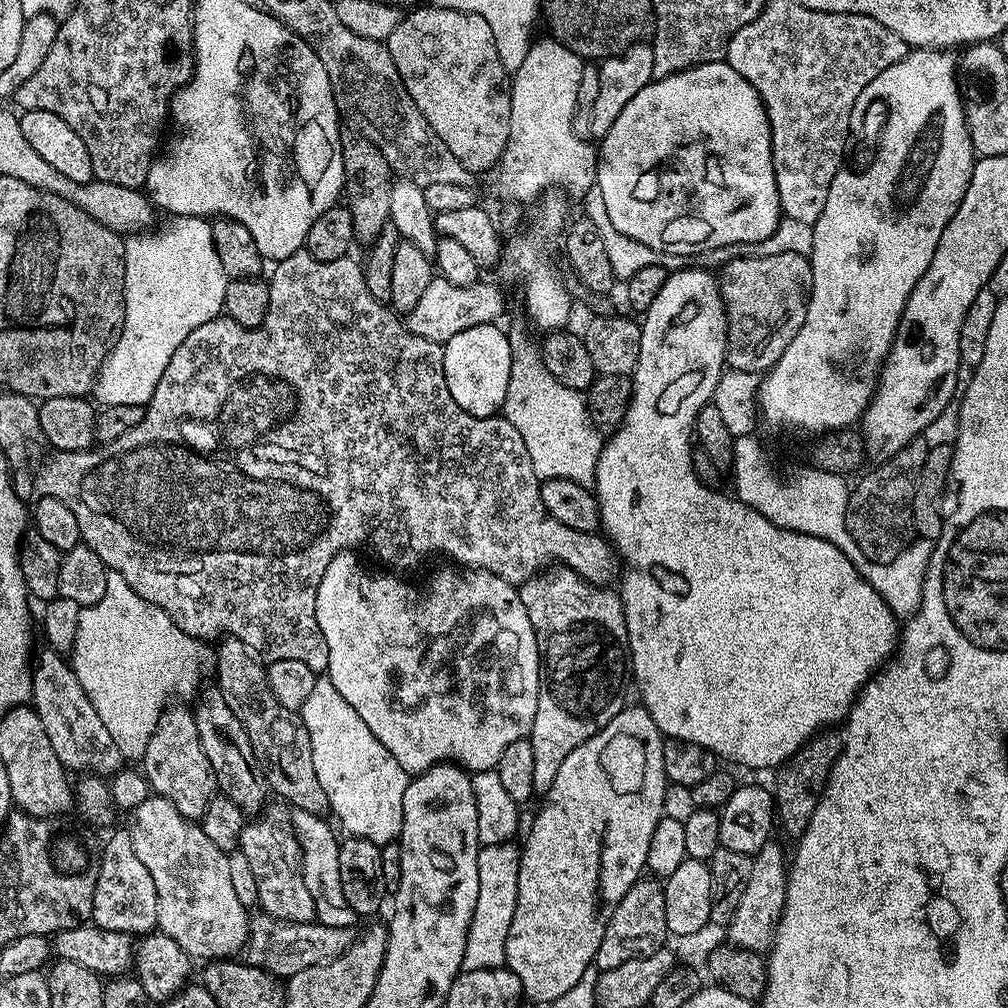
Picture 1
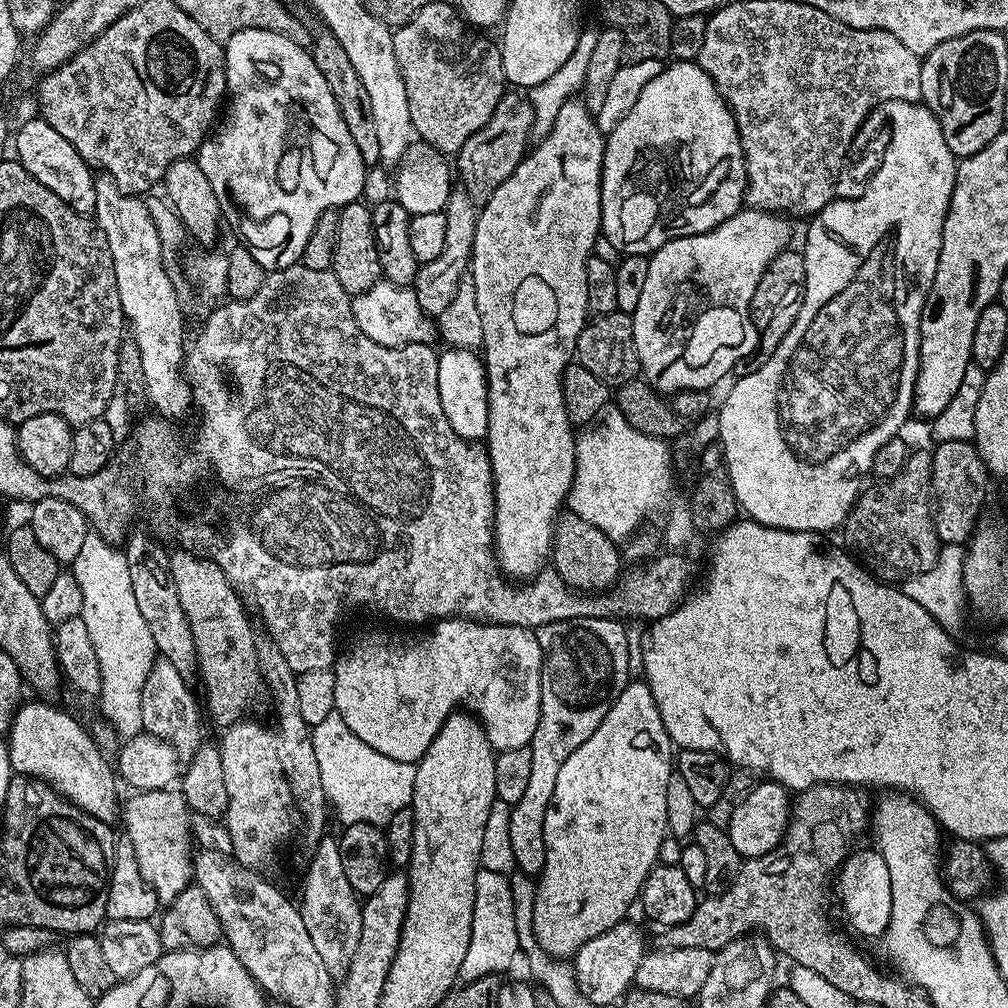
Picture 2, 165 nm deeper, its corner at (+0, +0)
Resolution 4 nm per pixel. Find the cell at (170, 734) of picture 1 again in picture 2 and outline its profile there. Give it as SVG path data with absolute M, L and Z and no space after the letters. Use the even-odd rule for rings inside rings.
M158 662L150 670L150 674L146 678L146 686L142 686L142 726L144 732L147 735L162 738L167 744L174 746L176 755L184 762L191 760L202 743L202 737L200 737L200 712L202 716L202 708L198 703L197 693L195 696L188 689L188 684L189 681L182 674L178 674L178 670L174 670L174 666L170 666L167 662Z

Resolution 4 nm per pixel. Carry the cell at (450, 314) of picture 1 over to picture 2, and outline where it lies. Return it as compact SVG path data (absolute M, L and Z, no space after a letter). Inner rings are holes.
M386 279L370 286L362 294L352 297L352 313L354 322L370 342L378 342L378 346L401 348L407 344L431 344L438 340L438 328L433 317L422 310L416 297L416 289L402 284L391 284Z

